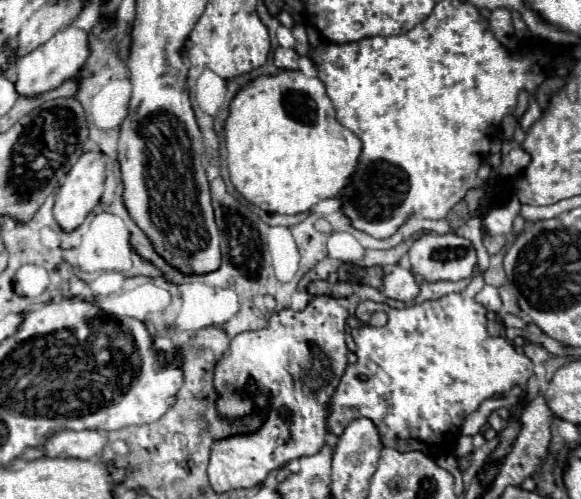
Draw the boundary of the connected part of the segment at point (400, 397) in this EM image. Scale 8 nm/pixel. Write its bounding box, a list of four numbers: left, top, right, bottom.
[328,294,534,458]

